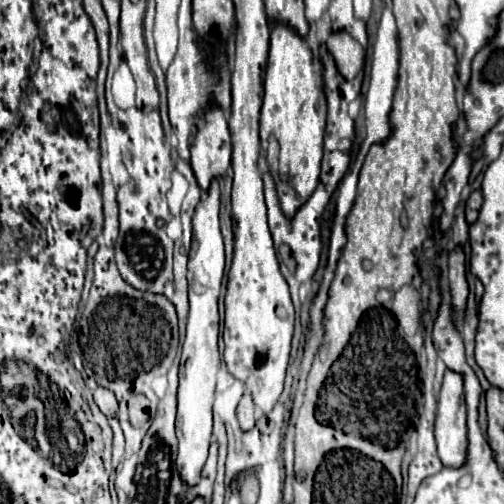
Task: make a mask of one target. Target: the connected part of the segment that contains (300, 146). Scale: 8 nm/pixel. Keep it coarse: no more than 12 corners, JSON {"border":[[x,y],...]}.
{"border":[[272,25],[262,151],[286,219],[320,177],[322,63],[290,27]]}

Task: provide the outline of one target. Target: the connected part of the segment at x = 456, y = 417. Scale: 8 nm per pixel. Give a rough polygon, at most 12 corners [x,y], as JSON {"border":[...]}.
{"border":[[444,373],[436,443],[444,467],[462,467],[468,427],[462,379]]}

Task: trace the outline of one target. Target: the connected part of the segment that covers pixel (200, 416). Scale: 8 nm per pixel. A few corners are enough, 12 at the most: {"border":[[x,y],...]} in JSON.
{"border":[[220,185],[192,217],[176,469],[200,481],[220,369]]}

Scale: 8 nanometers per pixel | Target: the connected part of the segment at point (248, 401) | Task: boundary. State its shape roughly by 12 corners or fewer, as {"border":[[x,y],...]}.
{"border":[[244,393],[238,405],[238,423],[250,431],[256,423],[252,395]]}

